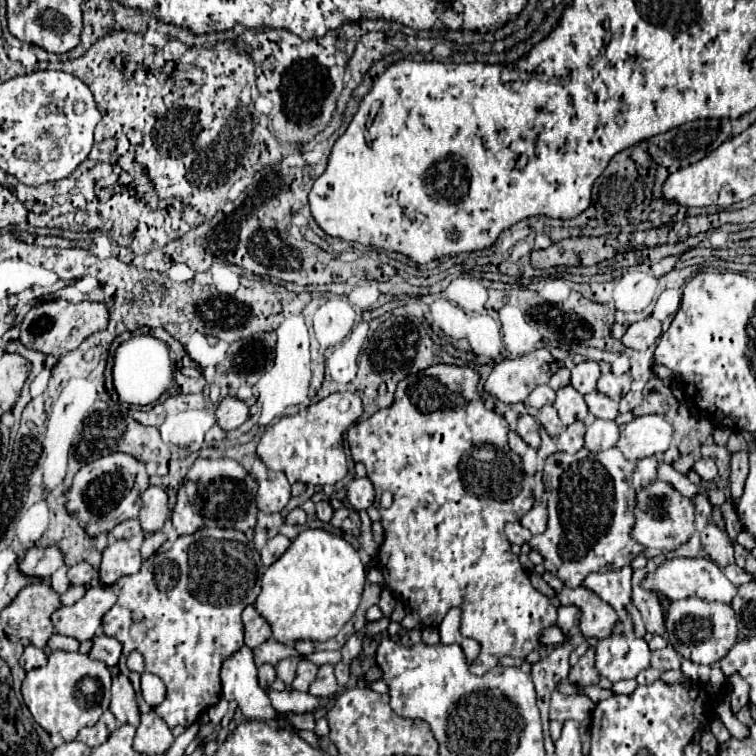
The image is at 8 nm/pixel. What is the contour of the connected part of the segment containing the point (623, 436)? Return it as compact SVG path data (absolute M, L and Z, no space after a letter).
M644 415L632 419L620 433L618 449L626 459L644 459L668 449L672 425L662 415Z

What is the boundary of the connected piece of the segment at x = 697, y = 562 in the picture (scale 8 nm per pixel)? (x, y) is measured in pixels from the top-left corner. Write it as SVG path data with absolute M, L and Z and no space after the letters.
M670 559L664 565L660 565L654 573L650 573L644 579L644 587L666 595L668 599L676 601L676 599L686 599L686 597L698 597L704 601L720 601L720 603L730 603L736 595L736 587L726 579L726 575L722 573L722 569L708 559Z

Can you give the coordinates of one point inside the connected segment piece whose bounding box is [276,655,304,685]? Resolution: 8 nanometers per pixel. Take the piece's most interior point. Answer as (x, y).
(286, 668)

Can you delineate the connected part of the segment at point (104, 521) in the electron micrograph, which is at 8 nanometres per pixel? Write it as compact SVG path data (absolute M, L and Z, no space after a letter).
M114 453L94 463L88 463L74 475L72 489L68 489L68 503L66 509L78 519L84 531L94 537L98 533L110 531L114 525L126 519L138 517L138 497L148 487L148 473L142 461L134 459L126 453Z

